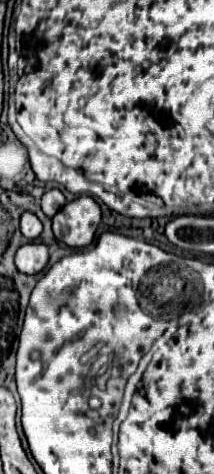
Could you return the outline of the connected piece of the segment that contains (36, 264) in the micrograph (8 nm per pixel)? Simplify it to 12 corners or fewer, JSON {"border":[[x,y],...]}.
{"border":[[42,243],[22,245],[16,251],[20,273],[36,275],[50,259]]}

